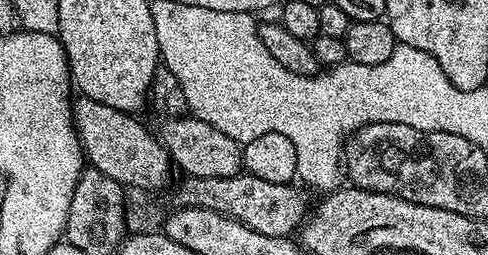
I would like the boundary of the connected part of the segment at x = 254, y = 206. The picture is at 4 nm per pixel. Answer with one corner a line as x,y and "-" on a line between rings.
245,171
236,177
203,177
183,176
174,197
181,207
204,207
208,211
216,211
220,215
228,215
248,227
252,231
260,231
260,235
273,237
290,237
297,234
308,216
306,197
297,184
270,183
256,178

